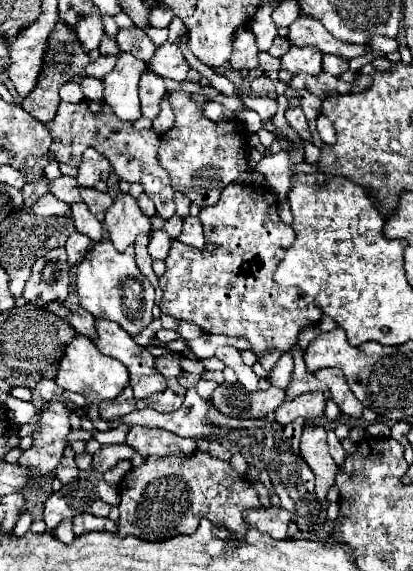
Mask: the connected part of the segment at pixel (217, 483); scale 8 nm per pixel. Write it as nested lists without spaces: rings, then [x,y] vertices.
[[[200,450],[188,458],[146,458],[140,468],[132,468],[124,476],[118,492],[118,536],[136,536],[148,542],[162,542],[178,534],[194,534],[202,518],[208,518],[214,526],[226,528],[244,542],[244,534],[248,532],[244,512],[262,506],[246,476],[238,474],[228,460],[214,458]]]

